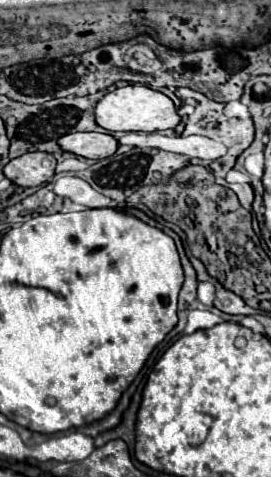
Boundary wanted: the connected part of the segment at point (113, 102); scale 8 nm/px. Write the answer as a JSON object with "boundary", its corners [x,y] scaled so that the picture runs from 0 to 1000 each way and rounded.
{"boundary":[[[435,178],[421,191],[391,195],[354,220],[354,258],[391,275],[613,275],[642,270],[664,258],[664,241],[627,203],[590,191],[568,191],[539,178]]]}

